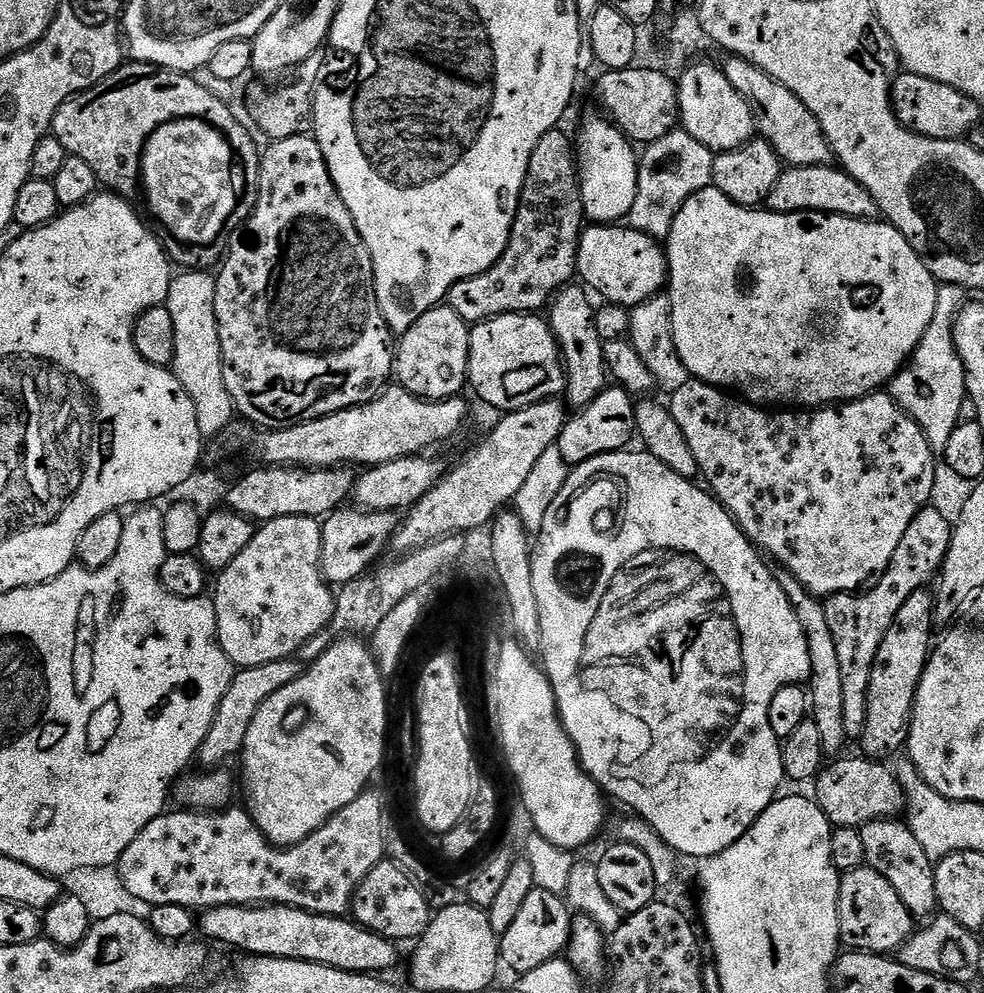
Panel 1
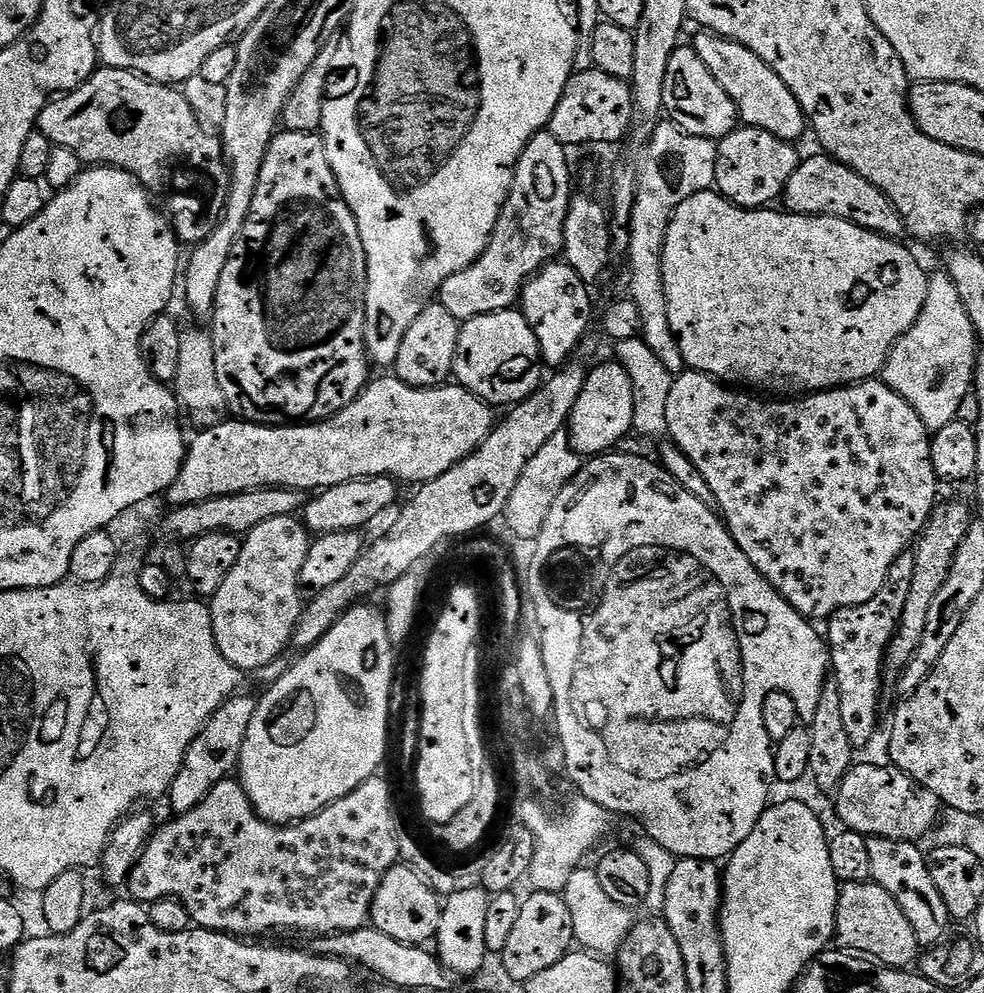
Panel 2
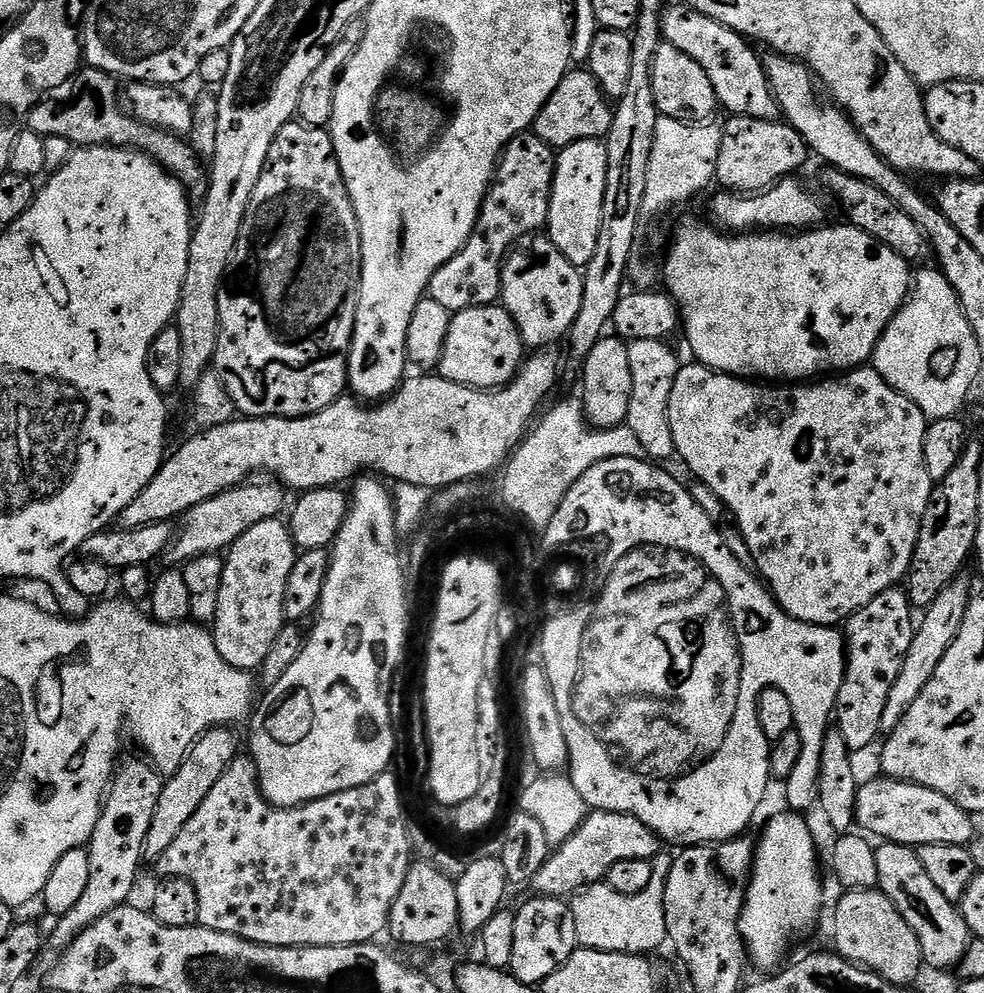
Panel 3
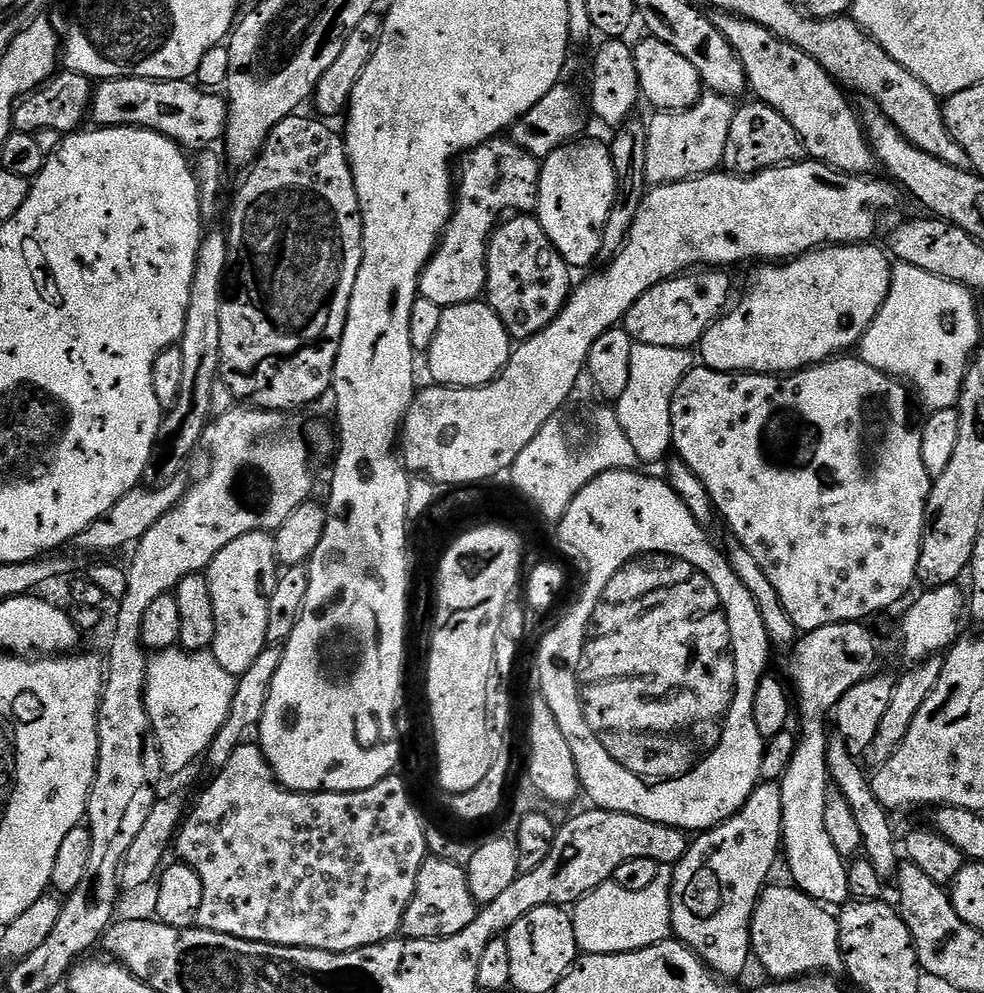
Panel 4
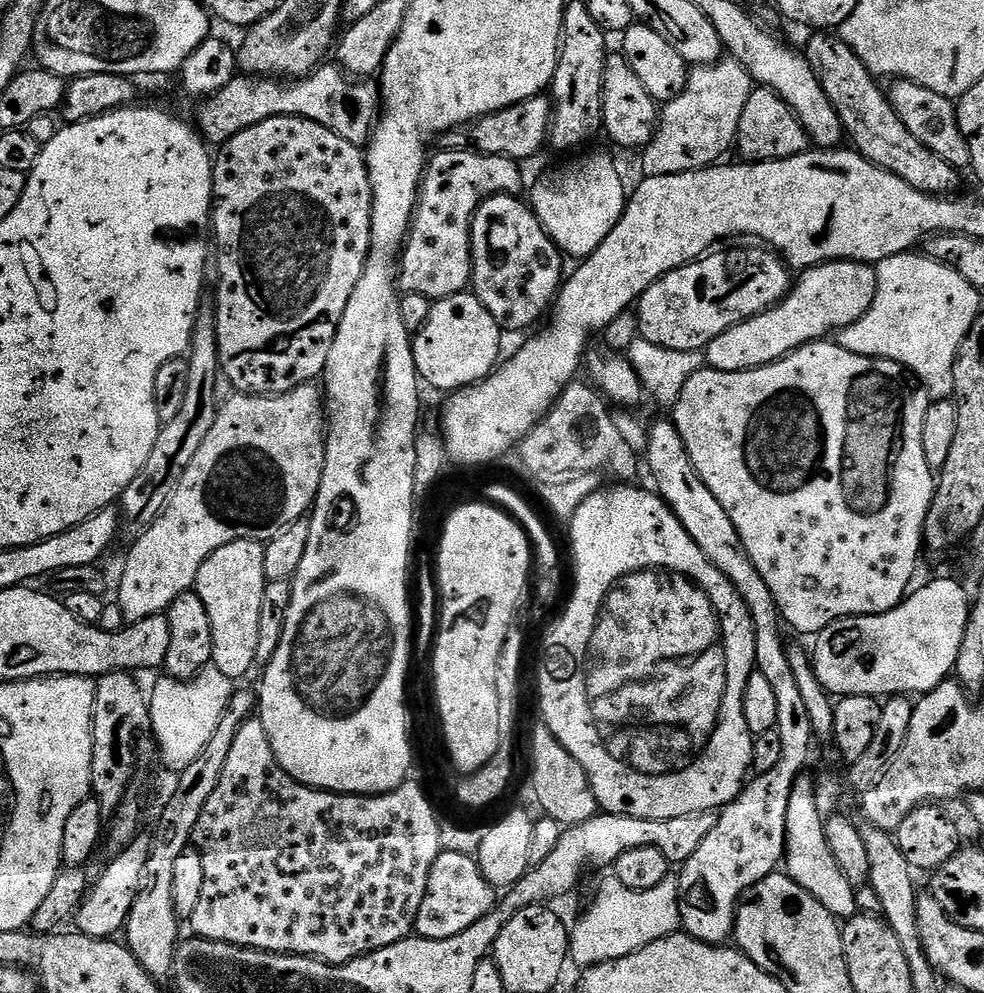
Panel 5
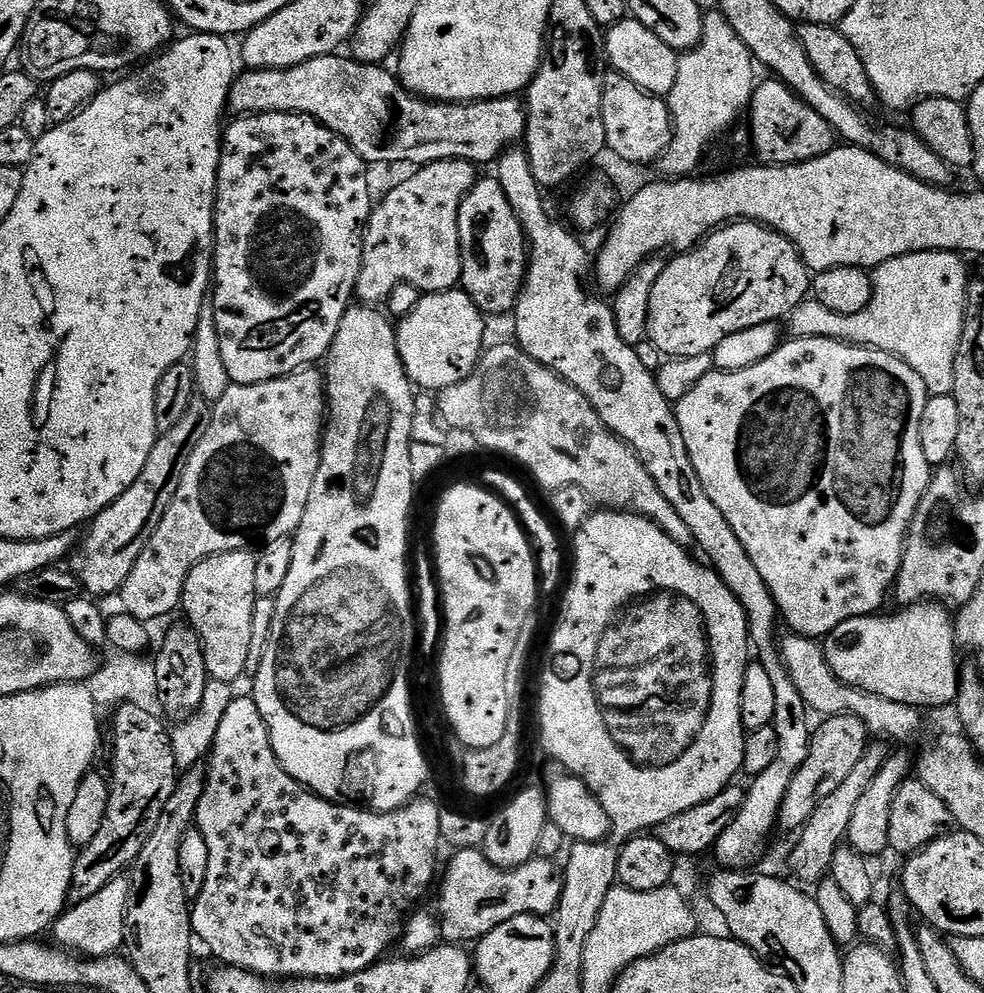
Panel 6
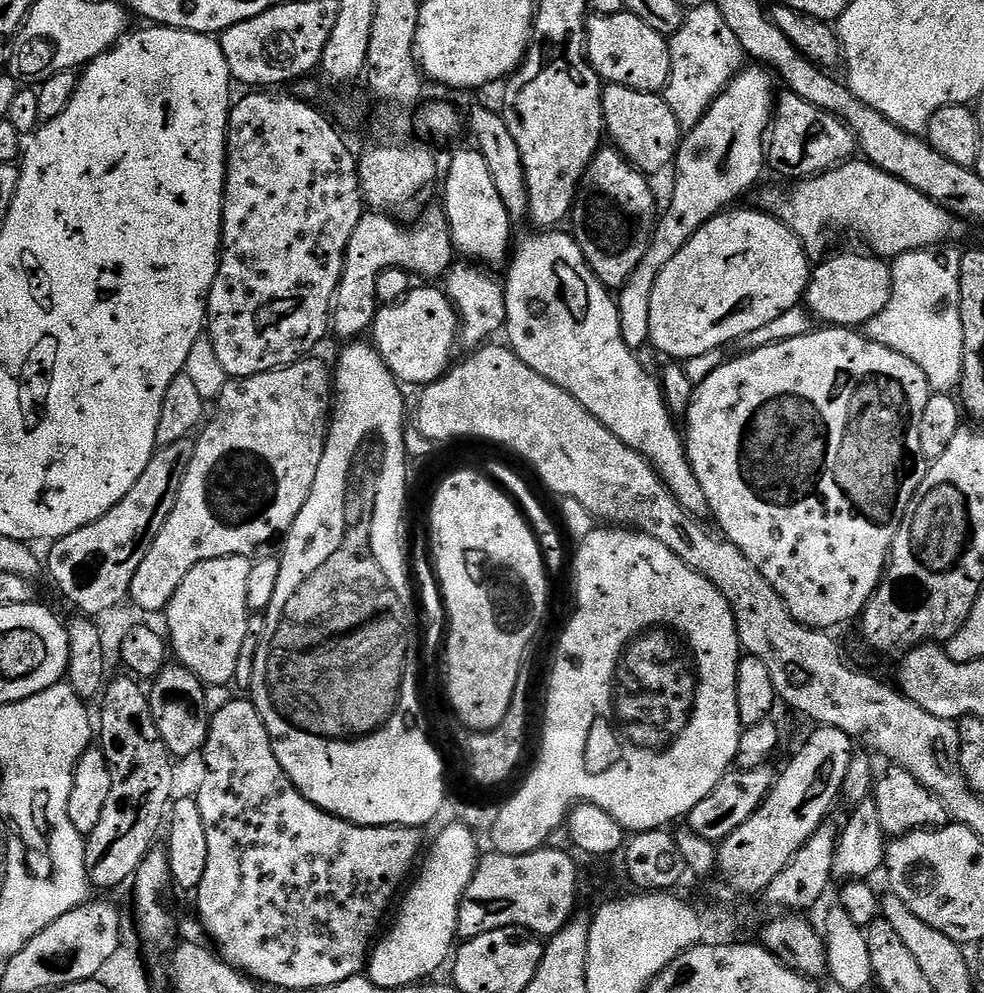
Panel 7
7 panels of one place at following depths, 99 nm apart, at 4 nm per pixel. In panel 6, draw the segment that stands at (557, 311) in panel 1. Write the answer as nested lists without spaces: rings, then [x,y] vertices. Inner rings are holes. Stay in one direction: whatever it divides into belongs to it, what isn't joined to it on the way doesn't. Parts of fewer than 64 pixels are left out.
[[[495,178],[477,179],[470,194],[464,196],[462,206],[458,210],[458,238],[462,254],[462,274],[459,287],[478,305],[481,312],[492,316],[504,316],[513,311],[524,289],[524,279],[528,273],[528,239],[524,236],[524,228],[514,214],[514,206],[506,202],[506,194],[502,194],[502,186]]]

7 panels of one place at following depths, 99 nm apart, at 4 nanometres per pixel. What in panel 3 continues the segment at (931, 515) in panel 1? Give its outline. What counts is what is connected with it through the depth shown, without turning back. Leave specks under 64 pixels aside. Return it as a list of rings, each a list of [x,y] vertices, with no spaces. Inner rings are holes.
[[[897,586],[882,590],[874,602],[866,602],[862,610],[849,616],[846,621],[846,655],[848,665],[844,671],[842,690],[834,713],[835,727],[846,738],[846,746],[860,754],[876,739],[881,739],[882,714],[886,711],[886,698],[890,689],[902,674],[902,662],[906,662],[906,650],[916,637],[917,625],[912,624],[914,609],[908,601],[907,591]]]

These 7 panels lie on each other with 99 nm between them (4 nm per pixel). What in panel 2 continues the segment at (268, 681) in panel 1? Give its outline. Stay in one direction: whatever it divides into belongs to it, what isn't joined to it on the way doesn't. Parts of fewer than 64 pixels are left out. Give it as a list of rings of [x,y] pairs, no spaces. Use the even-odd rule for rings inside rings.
[[[237,694],[229,696],[218,710],[206,722],[204,729],[190,742],[186,750],[184,765],[178,770],[172,788],[169,790],[166,803],[175,815],[181,816],[194,810],[218,786],[218,782],[229,779],[237,771],[242,742],[246,742],[246,730],[250,730],[250,721],[254,718],[254,710],[258,703],[257,697]]]

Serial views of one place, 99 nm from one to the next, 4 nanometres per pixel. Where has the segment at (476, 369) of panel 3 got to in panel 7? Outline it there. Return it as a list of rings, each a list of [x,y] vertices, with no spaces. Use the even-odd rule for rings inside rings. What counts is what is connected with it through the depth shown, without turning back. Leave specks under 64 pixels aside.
[[[413,287],[397,304],[383,305],[370,329],[371,343],[404,386],[427,386],[444,377],[453,367],[452,351],[458,348],[459,335],[460,317],[443,287]]]

